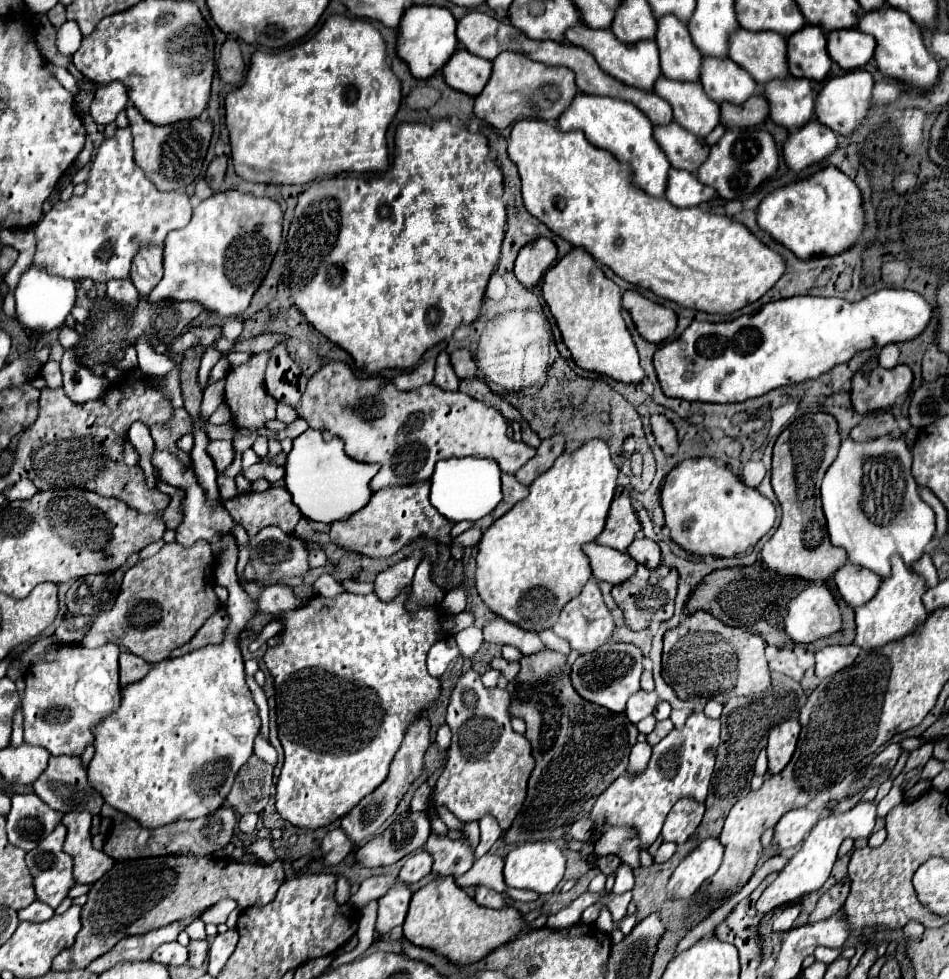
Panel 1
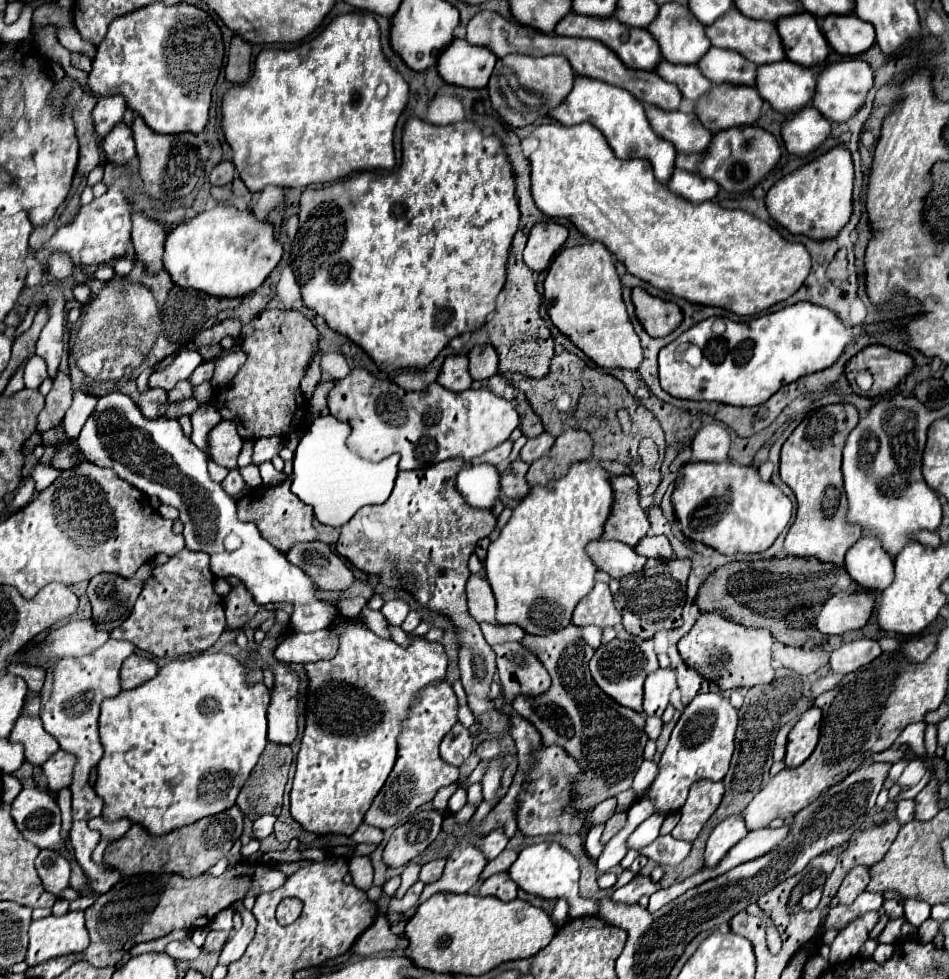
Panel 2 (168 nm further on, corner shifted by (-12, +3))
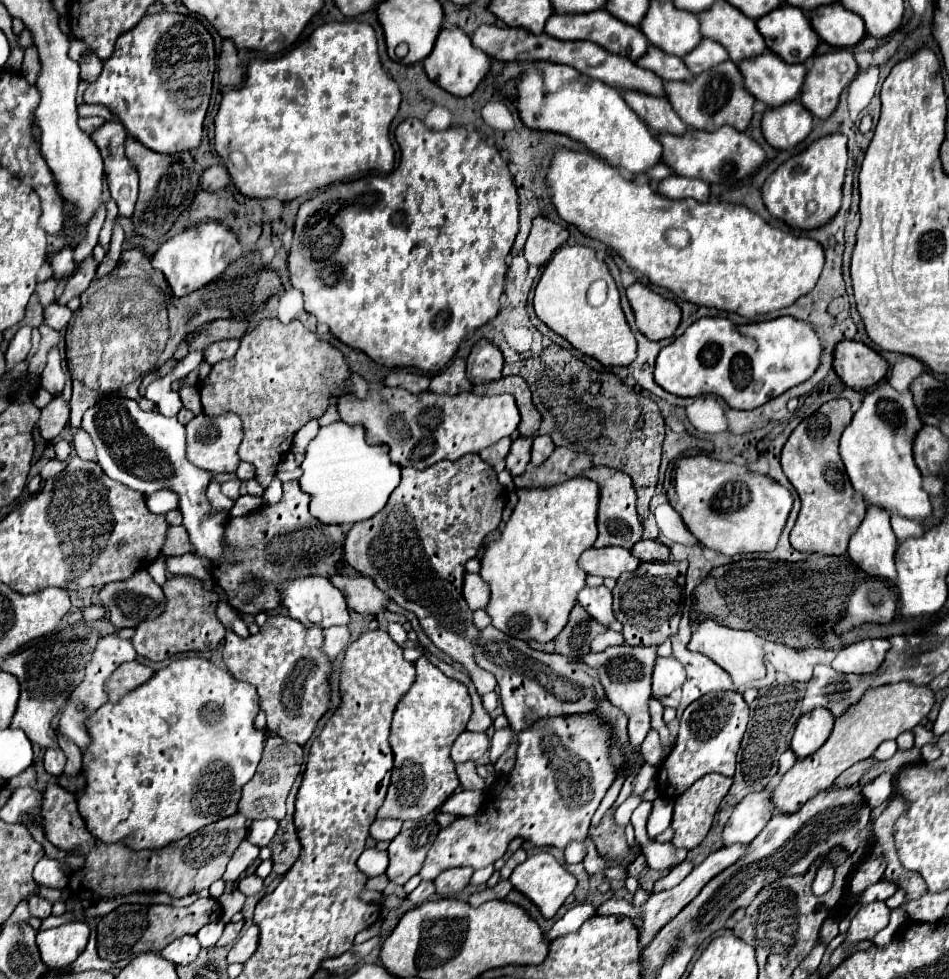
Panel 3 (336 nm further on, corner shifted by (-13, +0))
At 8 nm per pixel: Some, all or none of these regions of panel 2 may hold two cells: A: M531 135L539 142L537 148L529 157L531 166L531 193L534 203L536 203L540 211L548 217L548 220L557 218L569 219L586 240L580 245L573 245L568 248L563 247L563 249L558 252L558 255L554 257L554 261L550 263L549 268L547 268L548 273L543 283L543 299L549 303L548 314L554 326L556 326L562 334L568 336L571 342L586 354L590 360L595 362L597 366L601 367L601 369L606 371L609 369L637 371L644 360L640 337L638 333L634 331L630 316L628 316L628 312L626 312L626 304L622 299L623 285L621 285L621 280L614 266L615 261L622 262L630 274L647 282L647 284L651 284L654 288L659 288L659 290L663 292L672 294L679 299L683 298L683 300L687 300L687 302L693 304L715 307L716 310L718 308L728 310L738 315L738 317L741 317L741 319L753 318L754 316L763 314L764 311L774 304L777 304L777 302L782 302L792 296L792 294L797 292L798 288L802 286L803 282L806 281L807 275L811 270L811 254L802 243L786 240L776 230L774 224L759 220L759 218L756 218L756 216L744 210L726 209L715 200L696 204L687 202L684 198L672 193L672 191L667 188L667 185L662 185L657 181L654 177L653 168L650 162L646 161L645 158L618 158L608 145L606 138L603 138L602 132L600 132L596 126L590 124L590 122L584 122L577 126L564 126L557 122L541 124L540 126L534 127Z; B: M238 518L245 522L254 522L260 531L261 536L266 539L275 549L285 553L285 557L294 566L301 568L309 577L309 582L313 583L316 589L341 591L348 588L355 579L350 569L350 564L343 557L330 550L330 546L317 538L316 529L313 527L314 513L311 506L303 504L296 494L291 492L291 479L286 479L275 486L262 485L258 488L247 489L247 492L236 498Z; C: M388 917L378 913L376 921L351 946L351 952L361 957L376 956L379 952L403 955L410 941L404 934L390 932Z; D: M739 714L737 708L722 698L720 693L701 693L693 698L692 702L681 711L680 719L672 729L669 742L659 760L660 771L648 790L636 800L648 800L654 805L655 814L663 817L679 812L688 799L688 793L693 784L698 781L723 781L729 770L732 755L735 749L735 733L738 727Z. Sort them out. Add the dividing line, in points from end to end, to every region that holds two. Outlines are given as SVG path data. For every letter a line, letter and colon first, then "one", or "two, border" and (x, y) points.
A: two, border (586, 240), (599, 241), (610, 252), (614, 261)
B: two, border (317, 539), (295, 542), (284, 552)
C: one
D: one

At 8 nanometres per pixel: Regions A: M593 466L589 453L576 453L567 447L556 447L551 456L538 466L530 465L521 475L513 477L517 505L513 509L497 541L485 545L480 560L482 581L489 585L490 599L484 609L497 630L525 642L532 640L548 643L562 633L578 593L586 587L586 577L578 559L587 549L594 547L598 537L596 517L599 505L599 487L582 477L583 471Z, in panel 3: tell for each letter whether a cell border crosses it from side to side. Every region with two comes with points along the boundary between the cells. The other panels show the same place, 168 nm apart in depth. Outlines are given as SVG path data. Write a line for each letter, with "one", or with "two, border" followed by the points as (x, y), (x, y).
A: two, border (581, 476), (567, 478), (556, 484), (544, 487), (522, 486), (515, 488)

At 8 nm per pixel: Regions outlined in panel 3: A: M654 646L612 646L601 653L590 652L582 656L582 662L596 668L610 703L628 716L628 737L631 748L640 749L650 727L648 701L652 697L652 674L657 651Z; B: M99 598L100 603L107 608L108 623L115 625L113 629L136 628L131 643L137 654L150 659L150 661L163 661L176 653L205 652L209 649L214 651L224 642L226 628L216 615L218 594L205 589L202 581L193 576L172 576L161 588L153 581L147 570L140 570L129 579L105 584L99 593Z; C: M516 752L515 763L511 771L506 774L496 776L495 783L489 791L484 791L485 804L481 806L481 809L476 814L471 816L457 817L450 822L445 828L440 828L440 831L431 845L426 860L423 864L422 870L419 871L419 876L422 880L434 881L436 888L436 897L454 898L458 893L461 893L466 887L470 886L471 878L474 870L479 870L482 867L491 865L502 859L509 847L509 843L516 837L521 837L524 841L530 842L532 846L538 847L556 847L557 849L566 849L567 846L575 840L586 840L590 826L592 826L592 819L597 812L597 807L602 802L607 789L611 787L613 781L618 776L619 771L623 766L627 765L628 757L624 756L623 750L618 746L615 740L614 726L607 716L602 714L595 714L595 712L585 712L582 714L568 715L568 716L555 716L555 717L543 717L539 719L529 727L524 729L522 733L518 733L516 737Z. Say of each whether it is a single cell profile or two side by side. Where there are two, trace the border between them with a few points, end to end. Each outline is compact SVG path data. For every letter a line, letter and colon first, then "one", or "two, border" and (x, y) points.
A: one
B: two, border (162, 588), (165, 594), (162, 612), (154, 619), (141, 622), (136, 628)
C: two, border (474, 869), (470, 866), (446, 868), (433, 880)

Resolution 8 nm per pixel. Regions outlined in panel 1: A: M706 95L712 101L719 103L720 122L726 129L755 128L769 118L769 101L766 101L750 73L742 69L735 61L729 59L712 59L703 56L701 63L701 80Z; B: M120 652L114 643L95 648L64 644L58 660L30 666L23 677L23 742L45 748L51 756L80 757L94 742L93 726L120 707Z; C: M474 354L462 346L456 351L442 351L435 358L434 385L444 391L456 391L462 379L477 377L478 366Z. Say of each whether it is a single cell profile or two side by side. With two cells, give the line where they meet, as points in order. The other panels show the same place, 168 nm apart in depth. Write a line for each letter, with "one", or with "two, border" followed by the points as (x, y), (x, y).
A: two, border (758, 92), (752, 94), (741, 104), (726, 102), (719, 104)
B: one
C: two, border (450, 351), (448, 354), (450, 364), (453, 371), (461, 379)

